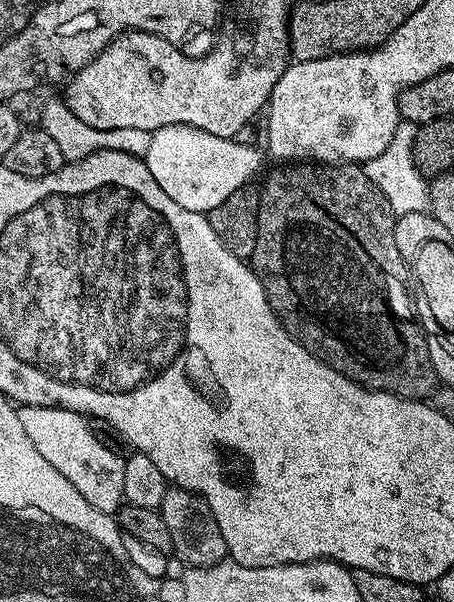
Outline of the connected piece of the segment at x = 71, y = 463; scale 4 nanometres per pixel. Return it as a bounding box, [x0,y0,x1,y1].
[17,406,125,515]

